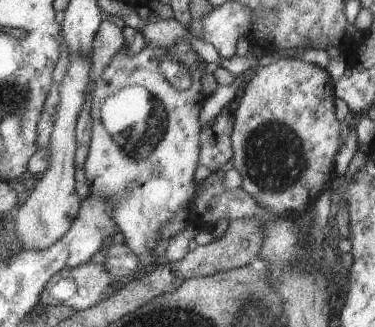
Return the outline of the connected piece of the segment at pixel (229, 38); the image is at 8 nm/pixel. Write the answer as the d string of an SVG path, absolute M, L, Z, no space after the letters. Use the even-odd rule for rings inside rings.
M226 1L214 7L204 18L192 19L188 30L194 37L213 44L221 56L232 57L236 42L242 36L251 36L253 12L240 1Z

